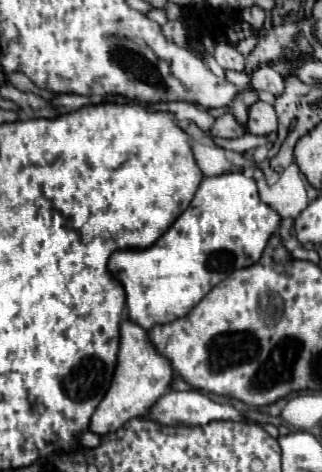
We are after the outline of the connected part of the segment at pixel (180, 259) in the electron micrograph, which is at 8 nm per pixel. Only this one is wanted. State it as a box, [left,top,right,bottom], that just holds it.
[110,172,280,330]

